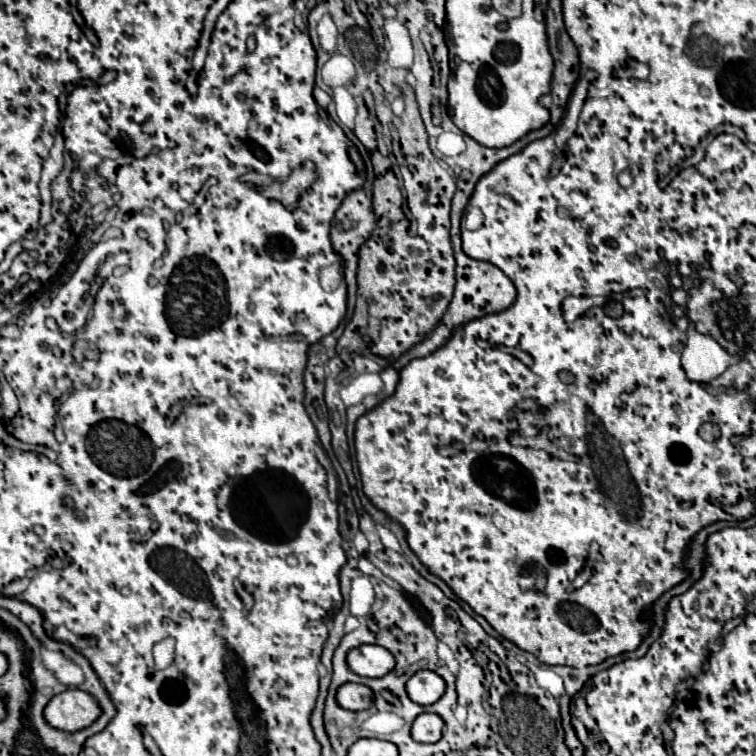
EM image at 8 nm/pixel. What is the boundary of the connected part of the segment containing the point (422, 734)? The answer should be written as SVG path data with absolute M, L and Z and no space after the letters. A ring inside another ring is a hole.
M420 714L412 724L412 738L416 742L436 742L442 736L444 720L438 714Z

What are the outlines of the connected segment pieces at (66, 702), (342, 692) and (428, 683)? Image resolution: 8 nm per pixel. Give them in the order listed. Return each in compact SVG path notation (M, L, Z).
M66 690L48 702L44 718L58 730L76 732L100 718L100 704L96 704L94 696L84 690Z
M344 684L338 688L336 700L346 710L362 712L372 706L372 690L364 684Z
M420 670L408 680L406 692L414 702L426 706L438 702L444 696L446 682L432 670Z

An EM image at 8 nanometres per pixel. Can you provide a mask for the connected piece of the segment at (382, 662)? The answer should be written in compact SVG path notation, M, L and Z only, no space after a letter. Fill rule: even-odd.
M362 644L348 654L348 666L360 674L360 676L370 676L370 678L380 678L392 672L396 666L396 660L392 652L388 652L382 646L376 644Z

